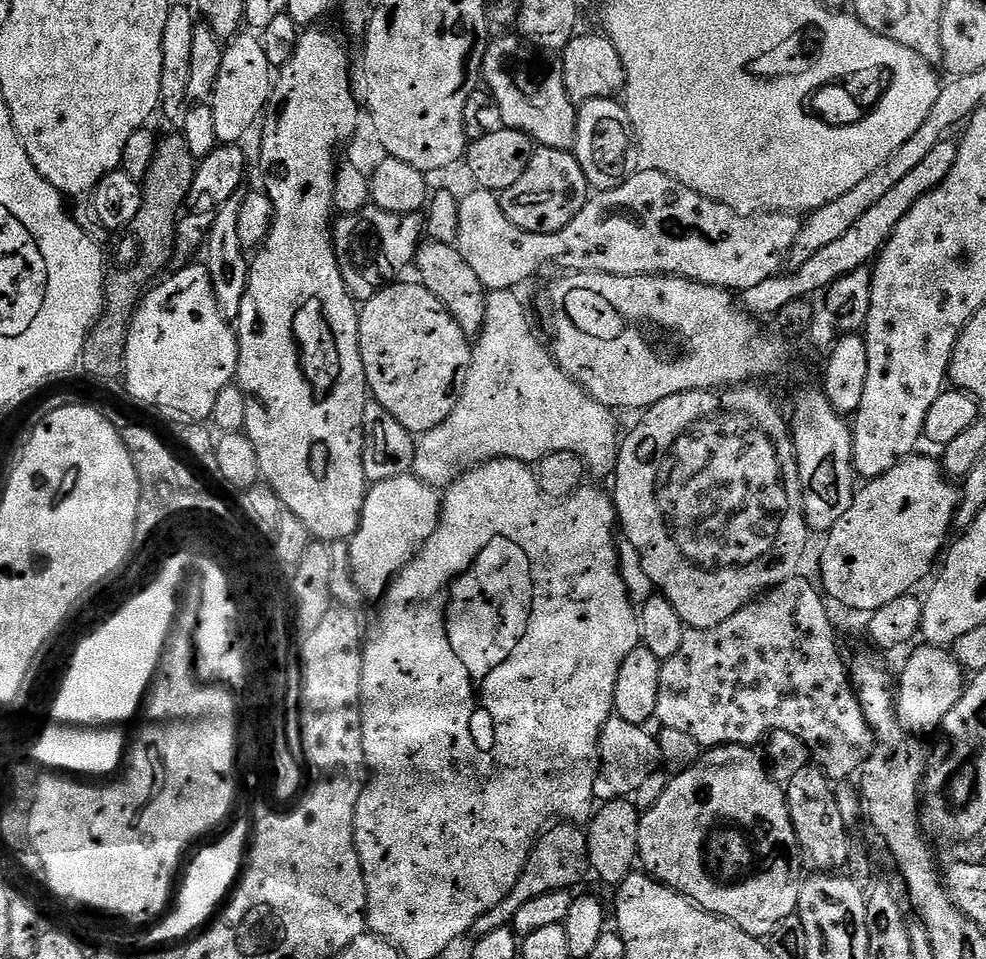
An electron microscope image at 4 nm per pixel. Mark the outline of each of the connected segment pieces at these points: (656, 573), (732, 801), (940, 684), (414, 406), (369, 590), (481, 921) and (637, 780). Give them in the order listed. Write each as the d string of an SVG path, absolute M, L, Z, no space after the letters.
M737 386L731 390L713 390L711 392L683 392L662 402L652 405L643 413L636 429L623 437L620 451L616 453L616 519L622 529L622 536L634 544L641 555L642 566L649 575L655 591L665 596L670 605L678 612L678 617L688 628L713 628L726 618L738 614L738 610L777 588L783 580L789 580L801 571L800 559L808 548L810 529L804 517L804 491L800 485L800 475L796 465L796 451L792 445L789 425L780 417L780 408L776 400L764 386Z
M723 744L721 748L705 751L695 764L692 764L684 772L675 773L669 779L666 794L662 794L662 798L658 798L656 805L641 815L638 860L640 864L644 863L642 868L647 875L655 876L661 884L667 884L680 895L687 896L699 908L705 908L707 912L713 912L723 920L731 920L734 926L746 930L746 934L751 936L767 938L787 916L796 912L798 906L798 894L802 883L802 875L800 876L802 856L800 843L794 830L794 822L790 818L788 797L785 789L772 779L772 773L766 767L761 753L759 756L756 750L743 744Z
M913 647L904 669L900 672L900 692L895 693L896 719L905 732L924 734L931 728L939 729L943 725L946 714L954 710L954 706L964 694L966 673L948 648Z
M419 282L389 284L378 294L363 301L360 308L360 353L362 366L366 370L366 382L371 399L382 405L406 430L423 434L442 426L446 418L458 406L462 390L466 386L466 374L470 370L473 345L470 338L454 322L454 318Z
M415 474L386 478L386 482L378 482L369 487L358 530L351 540L347 541L348 568L352 572L354 586L360 591L365 601L379 601L397 574L416 558L417 552L434 534L434 530L438 530L441 503L441 493L426 482L422 482Z
M567 822L551 825L533 843L526 866L510 894L498 906L494 906L493 910L488 910L486 914L478 918L471 933L479 938L488 933L493 933L494 930L509 927L515 914L518 914L522 906L526 906L534 898L541 897L542 894L548 892L575 889L574 886L578 885L586 874L589 875L589 872L587 833L579 825Z
M613 715L612 719L608 720L600 735L600 769L594 778L594 794L597 801L635 797L638 786L642 786L642 782L646 782L646 778L650 778L650 774L654 774L661 767L659 739L655 735L651 736L648 730L647 727L626 722L618 715Z

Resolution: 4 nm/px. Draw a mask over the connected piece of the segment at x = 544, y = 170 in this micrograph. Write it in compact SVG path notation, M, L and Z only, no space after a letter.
M537 147L522 178L518 178L510 190L499 193L498 199L506 218L510 218L514 226L527 232L554 234L588 205L590 187L578 158L571 151Z

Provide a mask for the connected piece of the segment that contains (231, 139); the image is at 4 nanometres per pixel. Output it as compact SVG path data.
M237 34L227 41L222 58L222 66L218 70L218 82L214 86L210 103L214 114L214 134L221 145L241 143L240 139L251 130L257 127L258 121L263 117L269 100L272 99L274 87L274 69L272 63L266 58L266 50L259 39L252 36Z

